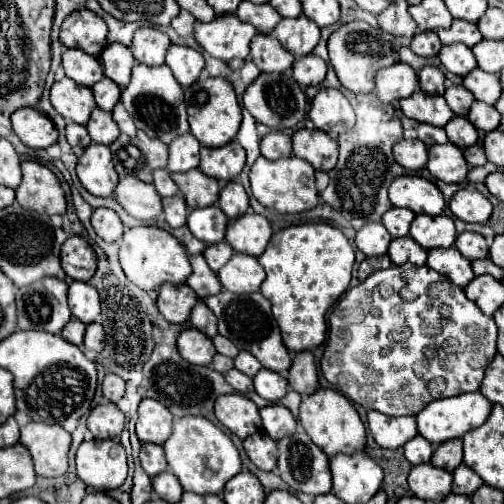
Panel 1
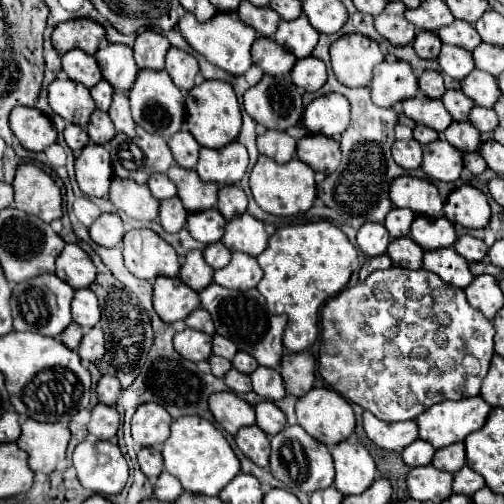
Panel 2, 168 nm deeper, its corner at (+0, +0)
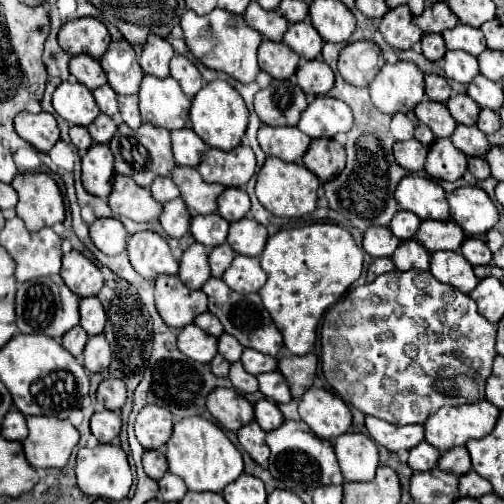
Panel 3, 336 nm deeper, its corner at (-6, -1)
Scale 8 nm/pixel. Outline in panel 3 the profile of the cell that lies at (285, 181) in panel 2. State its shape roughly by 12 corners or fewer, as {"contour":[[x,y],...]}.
{"contour":[[269,156],[255,194],[271,214],[317,208],[319,180],[301,162]]}

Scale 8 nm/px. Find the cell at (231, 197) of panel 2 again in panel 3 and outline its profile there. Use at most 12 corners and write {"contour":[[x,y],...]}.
{"contour":[[225,188],[217,212],[227,222],[245,218],[251,208],[241,188]]}

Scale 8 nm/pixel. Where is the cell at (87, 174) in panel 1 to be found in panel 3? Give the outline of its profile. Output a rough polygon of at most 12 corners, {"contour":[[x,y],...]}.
{"contour":[[107,144],[83,156],[83,188],[107,198],[115,178]]}

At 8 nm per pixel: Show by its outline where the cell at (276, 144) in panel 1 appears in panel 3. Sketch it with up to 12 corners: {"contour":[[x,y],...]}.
{"contour":[[263,124],[257,140],[267,156],[299,162],[311,138],[295,126]]}

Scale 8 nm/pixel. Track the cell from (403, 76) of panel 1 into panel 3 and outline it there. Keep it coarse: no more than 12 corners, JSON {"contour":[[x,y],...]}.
{"contour":[[413,62],[385,64],[369,84],[383,114],[411,112],[425,96]]}

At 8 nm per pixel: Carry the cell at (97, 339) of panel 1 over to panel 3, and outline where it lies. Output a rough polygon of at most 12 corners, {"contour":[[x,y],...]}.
{"contour":[[103,334],[91,336],[83,352],[83,366],[101,372],[111,362]]}

